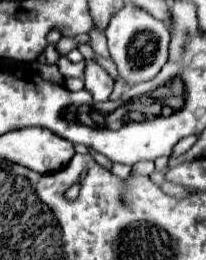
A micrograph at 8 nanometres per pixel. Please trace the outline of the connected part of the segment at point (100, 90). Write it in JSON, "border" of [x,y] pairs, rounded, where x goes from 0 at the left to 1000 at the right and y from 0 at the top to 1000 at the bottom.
{"border":[[[413,227],[403,312],[413,312],[413,342],[451,365],[451,381],[529,381],[549,350],[549,304],[471,235]]]}

